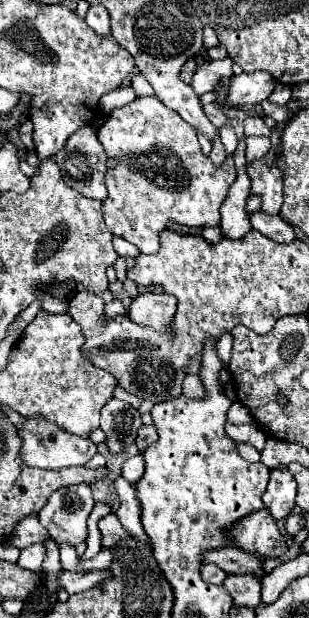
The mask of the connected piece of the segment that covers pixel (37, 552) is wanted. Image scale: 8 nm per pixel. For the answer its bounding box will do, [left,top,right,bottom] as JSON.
[19,542,45,573]

